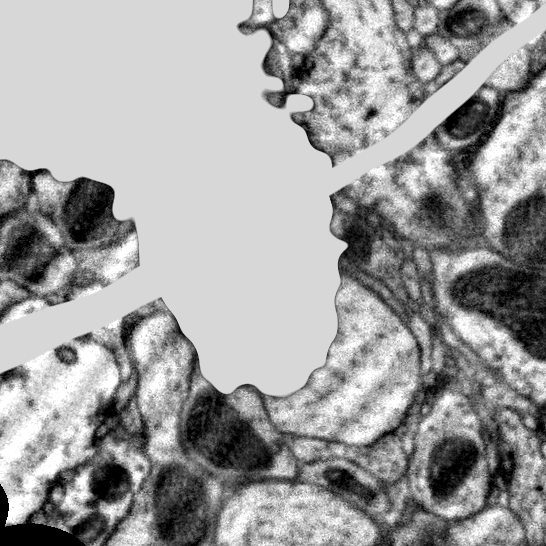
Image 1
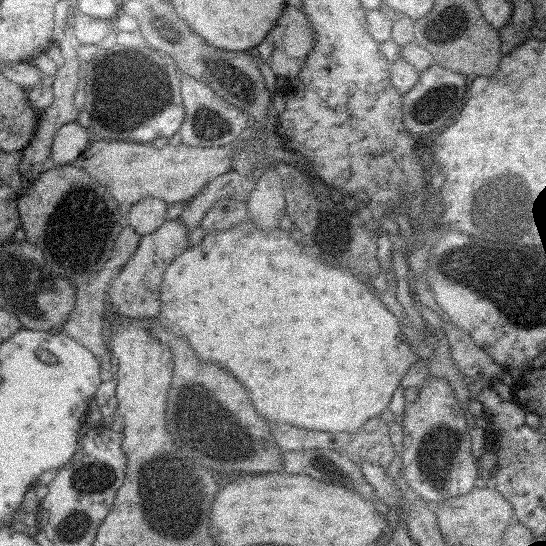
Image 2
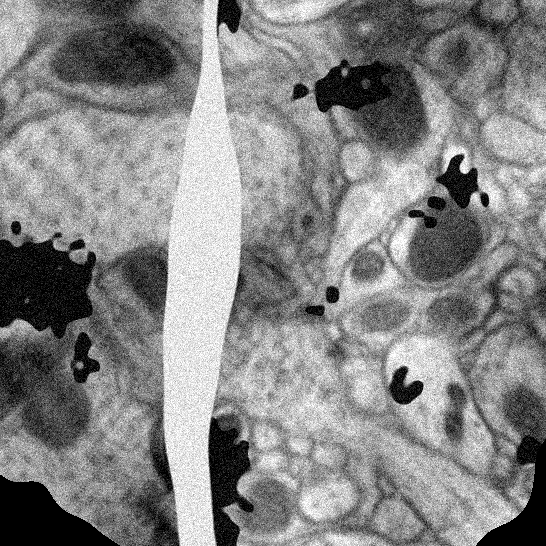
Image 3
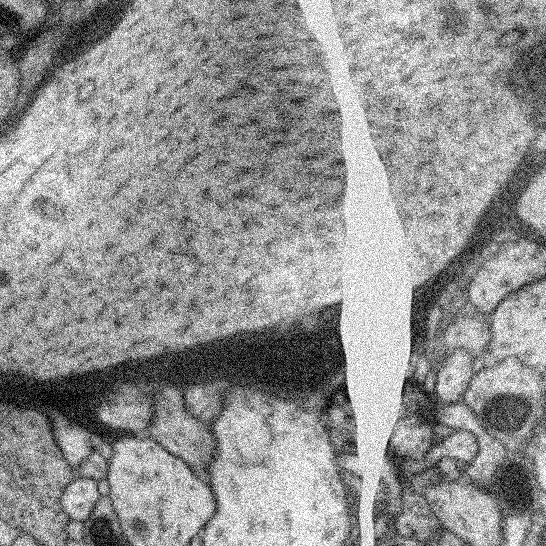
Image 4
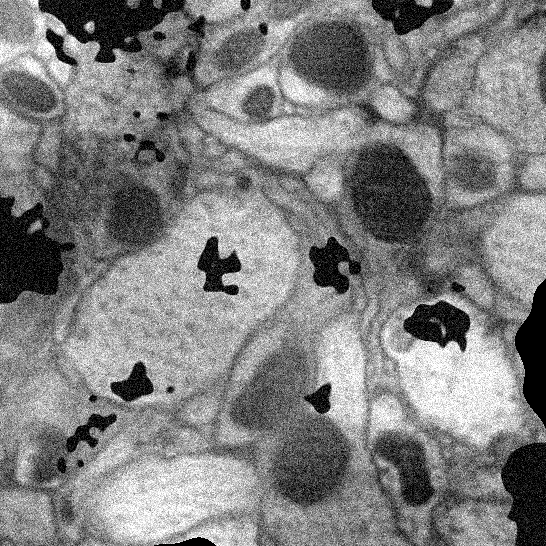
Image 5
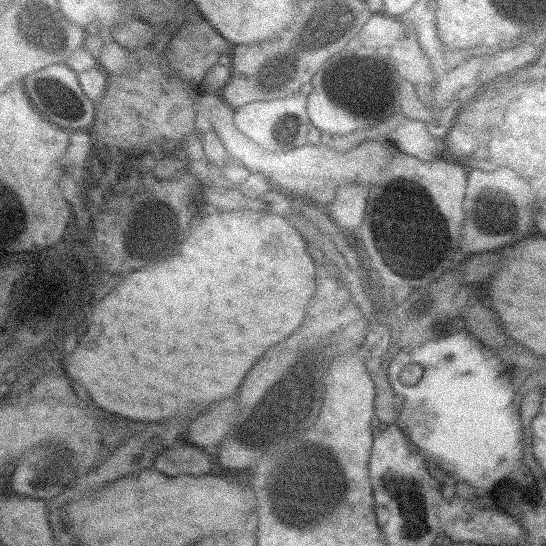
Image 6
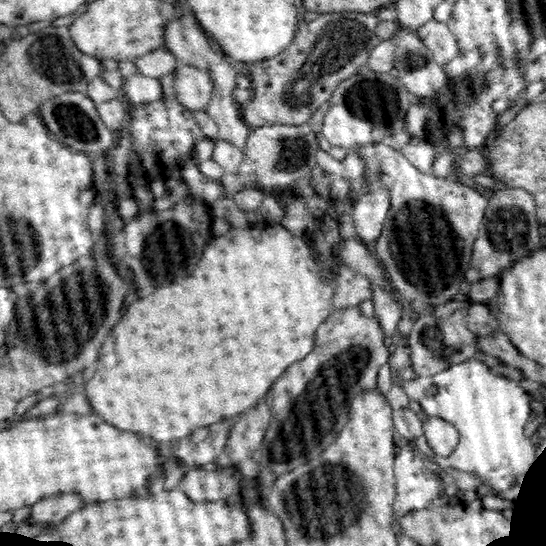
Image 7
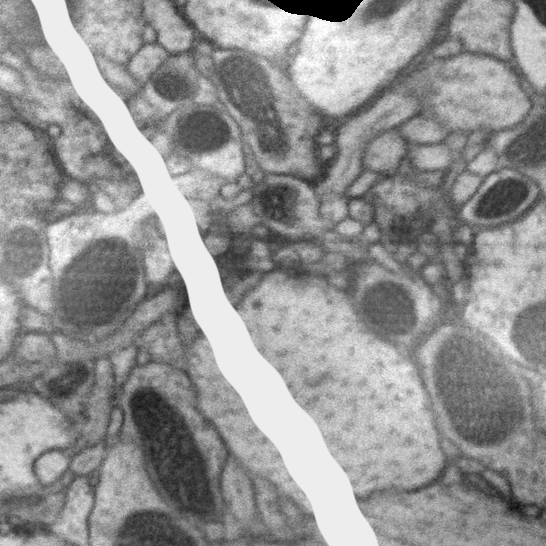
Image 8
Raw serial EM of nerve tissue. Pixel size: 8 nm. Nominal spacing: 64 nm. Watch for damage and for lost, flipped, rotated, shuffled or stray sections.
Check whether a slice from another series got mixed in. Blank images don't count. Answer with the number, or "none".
4

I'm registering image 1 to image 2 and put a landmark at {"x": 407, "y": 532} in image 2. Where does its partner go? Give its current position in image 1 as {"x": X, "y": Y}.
{"x": 412, "y": 545}

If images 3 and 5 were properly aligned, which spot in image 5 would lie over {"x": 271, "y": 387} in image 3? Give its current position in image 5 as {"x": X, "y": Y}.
{"x": 98, "y": 97}

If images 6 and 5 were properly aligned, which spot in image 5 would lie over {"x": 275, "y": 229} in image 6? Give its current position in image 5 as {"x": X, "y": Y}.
{"x": 255, "y": 203}

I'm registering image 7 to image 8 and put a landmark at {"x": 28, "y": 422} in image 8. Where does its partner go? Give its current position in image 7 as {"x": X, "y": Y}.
{"x": 469, "y": 394}

